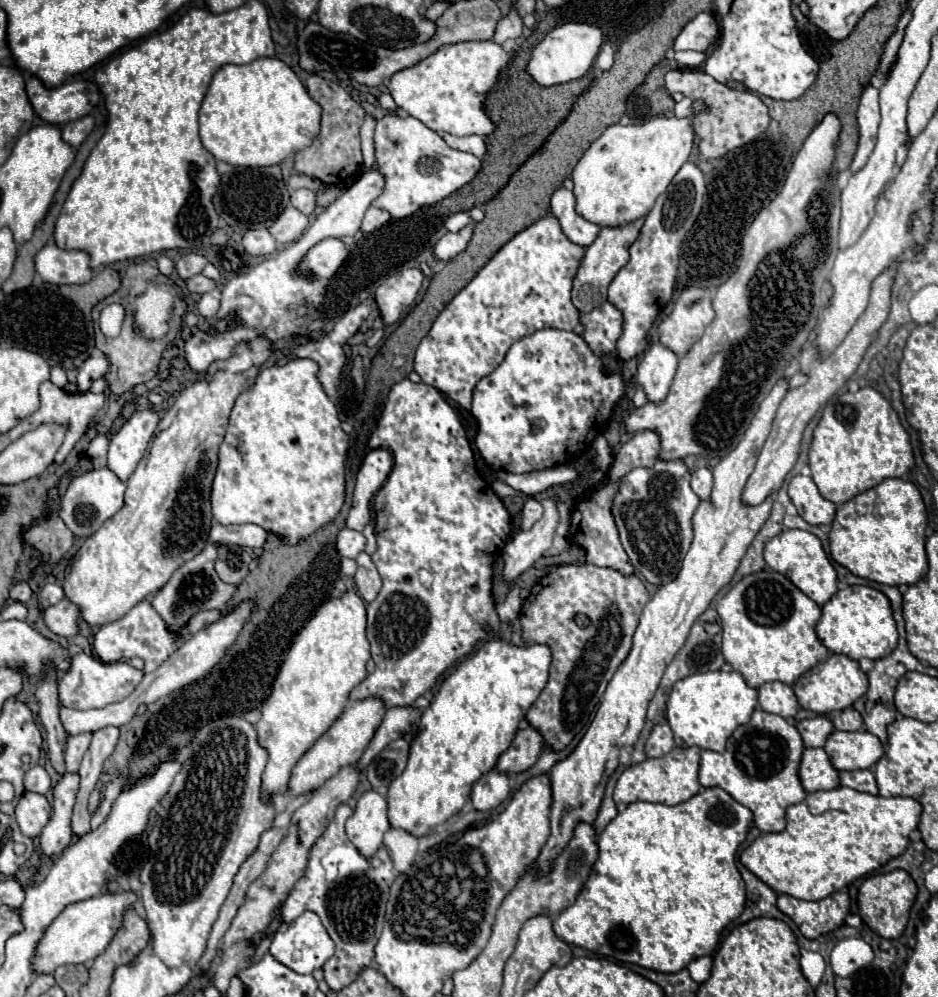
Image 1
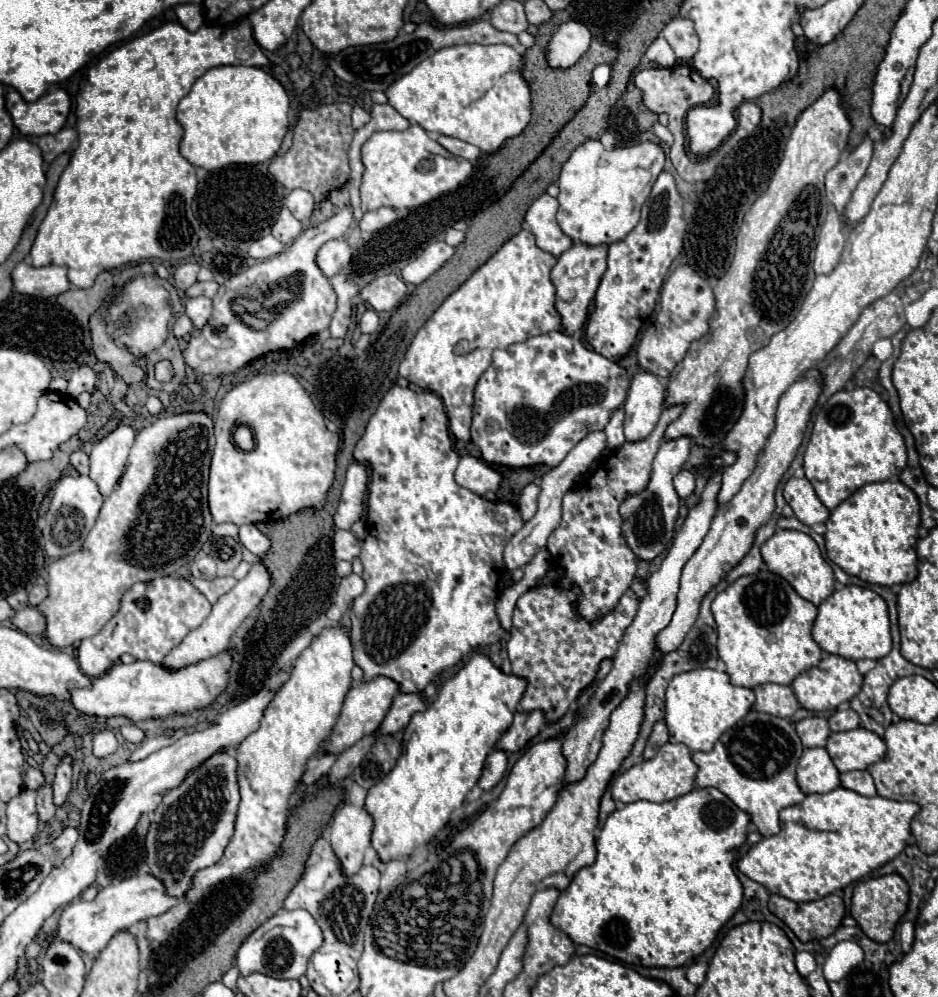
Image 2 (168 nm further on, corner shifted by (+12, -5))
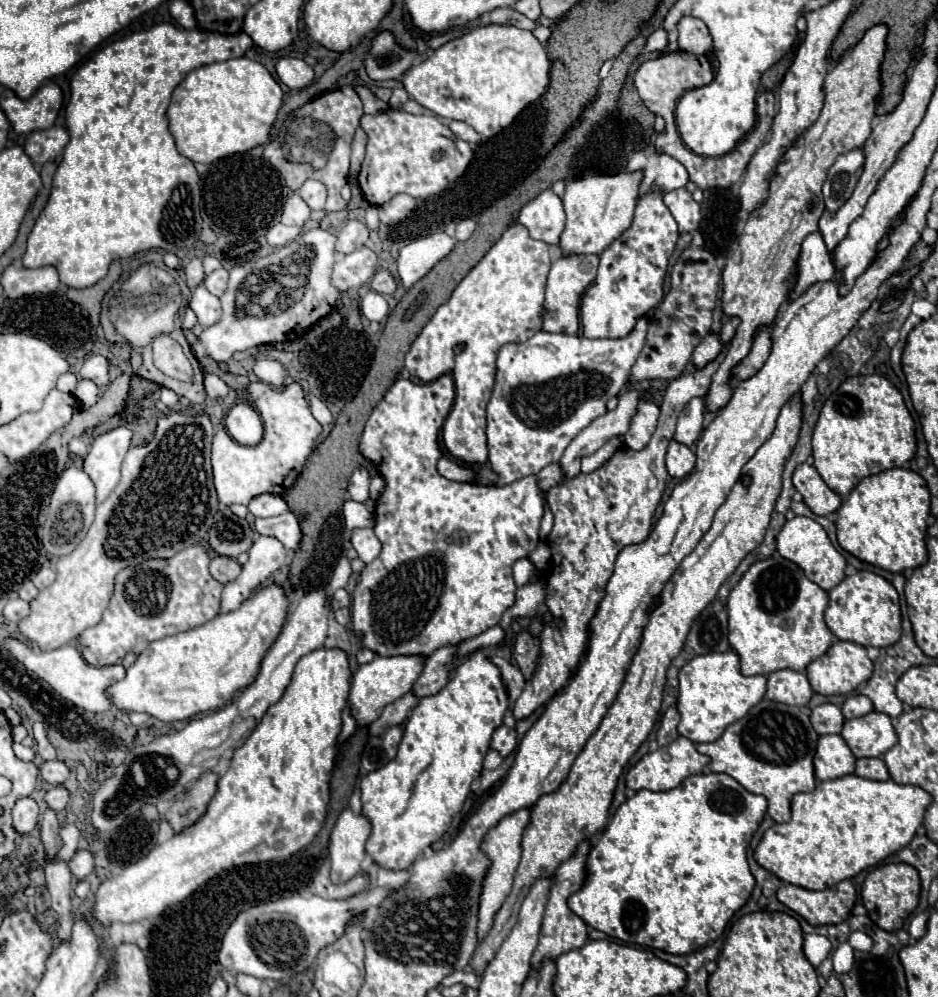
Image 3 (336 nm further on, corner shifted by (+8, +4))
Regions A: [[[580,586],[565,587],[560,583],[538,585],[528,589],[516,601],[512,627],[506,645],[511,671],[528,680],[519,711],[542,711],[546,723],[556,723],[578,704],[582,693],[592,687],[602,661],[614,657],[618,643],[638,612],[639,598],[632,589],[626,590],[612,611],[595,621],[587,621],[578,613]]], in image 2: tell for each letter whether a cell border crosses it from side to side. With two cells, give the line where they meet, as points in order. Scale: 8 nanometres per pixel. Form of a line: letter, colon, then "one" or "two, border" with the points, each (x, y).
A: one

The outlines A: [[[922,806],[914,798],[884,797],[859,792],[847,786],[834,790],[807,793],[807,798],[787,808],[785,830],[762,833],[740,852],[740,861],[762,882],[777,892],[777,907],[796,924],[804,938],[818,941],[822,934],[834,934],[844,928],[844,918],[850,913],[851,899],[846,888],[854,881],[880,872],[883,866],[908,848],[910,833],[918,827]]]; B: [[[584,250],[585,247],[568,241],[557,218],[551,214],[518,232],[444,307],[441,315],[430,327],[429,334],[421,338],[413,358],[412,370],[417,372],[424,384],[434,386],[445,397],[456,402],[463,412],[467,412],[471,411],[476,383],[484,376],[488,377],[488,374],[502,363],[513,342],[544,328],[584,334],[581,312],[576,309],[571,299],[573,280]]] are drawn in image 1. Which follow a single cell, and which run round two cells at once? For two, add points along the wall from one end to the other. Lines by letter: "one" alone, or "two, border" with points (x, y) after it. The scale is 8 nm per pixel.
A: two, border (845, 890), (836, 890), (817, 900), (799, 899), (788, 893), (781, 893), (779, 895)
B: one

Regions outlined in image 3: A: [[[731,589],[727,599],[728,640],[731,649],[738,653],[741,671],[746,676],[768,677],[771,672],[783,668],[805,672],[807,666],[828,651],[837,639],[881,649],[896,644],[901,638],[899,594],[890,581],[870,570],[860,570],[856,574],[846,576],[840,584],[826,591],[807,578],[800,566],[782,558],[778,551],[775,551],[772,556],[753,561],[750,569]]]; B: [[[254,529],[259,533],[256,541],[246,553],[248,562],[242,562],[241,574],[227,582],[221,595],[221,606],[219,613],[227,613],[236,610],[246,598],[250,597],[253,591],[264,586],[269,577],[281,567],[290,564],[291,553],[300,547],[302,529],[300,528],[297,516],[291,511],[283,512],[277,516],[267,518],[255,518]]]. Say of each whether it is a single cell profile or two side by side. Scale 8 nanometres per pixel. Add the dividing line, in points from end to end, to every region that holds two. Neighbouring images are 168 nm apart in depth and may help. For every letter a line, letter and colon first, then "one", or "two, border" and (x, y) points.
A: two, border (828, 591), (824, 620), (836, 639)
B: two, border (259, 535), (272, 535), (291, 552)

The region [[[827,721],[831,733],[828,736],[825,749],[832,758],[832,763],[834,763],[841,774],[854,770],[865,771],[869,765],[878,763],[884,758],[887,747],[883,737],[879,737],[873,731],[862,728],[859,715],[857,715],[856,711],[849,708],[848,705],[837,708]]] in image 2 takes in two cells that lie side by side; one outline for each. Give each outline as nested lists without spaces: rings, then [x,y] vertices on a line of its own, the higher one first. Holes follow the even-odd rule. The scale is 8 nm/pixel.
[[[848,705],[837,708],[827,721],[831,732],[850,731],[860,726],[859,715]]]
[[[862,726],[850,731],[831,732],[825,745],[832,763],[841,774],[867,770],[869,765],[884,758],[886,748],[883,737]]]

